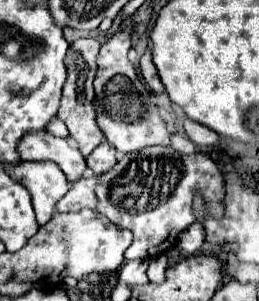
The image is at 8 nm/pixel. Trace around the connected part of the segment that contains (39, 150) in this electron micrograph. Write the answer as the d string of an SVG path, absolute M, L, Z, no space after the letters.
M50 132L26 134L18 142L18 152L20 152L22 160L56 162L60 166L60 170L66 174L68 182L80 180L86 170L86 160L82 158L80 150L70 146L64 138L52 136Z

